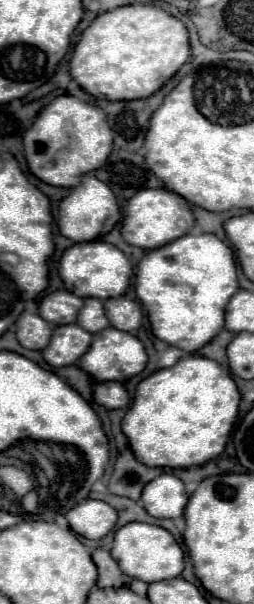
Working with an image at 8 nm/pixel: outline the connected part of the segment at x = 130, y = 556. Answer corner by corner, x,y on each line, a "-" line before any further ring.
128,523
120,527
114,535
114,545
112,545
112,557
118,561
118,567
144,583
154,583
154,581
164,581
170,577
178,577
184,569
184,553
176,539
162,527
158,525
148,525
148,523

